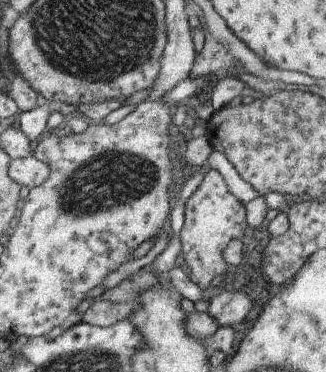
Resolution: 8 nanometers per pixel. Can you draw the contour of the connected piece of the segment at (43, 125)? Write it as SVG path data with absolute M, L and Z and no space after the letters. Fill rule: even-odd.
M47 101L44 105L39 105L37 109L33 109L33 111L19 113L16 117L20 123L19 129L21 129L31 141L35 141L35 139L47 129L49 115L55 113L55 111L67 115L67 113L77 111L77 106L61 103L61 101Z

